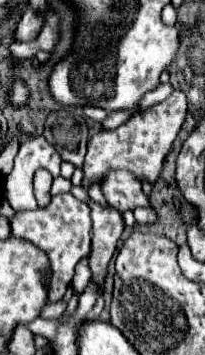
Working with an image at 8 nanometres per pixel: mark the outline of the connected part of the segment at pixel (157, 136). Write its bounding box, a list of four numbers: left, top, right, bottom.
[82,91,186,189]

